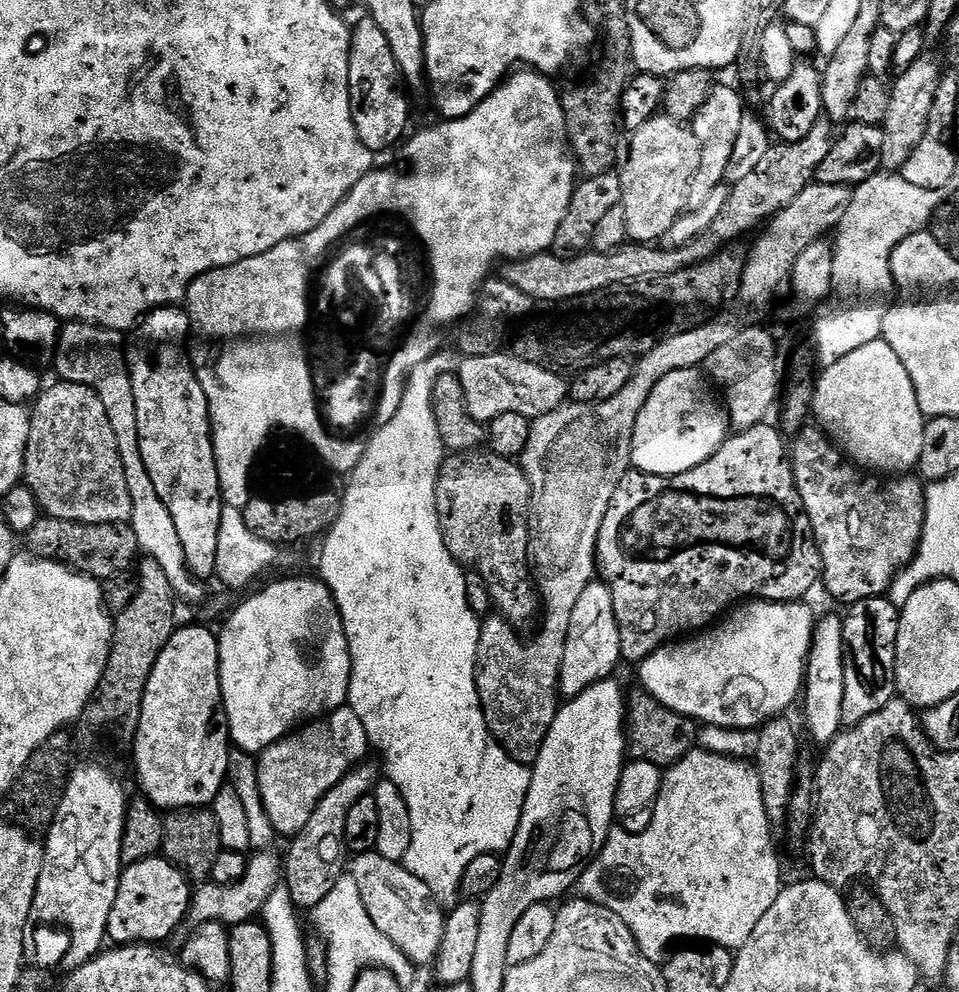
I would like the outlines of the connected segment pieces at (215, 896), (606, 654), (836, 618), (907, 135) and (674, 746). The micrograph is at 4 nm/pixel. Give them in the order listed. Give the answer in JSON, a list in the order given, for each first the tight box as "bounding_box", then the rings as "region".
[{"bounding_box":[187,850,282,927],"region":[[[272,850],[257,851],[248,858],[245,874],[231,884],[201,883],[194,891],[187,917],[197,925],[218,920],[227,927],[255,919],[264,909],[266,899],[282,880],[282,860]]]},{"bounding_box":[560,582,622,698],"region":[[[593,582],[582,590],[574,615],[570,618],[570,634],[566,638],[566,654],[560,671],[560,695],[571,698],[582,694],[591,684],[607,680],[616,667],[622,664],[620,654],[620,631],[614,614],[614,598],[607,584]]]},{"bounding_box":[802,614,845,746],"region":[[[830,614],[817,621],[812,646],[807,657],[805,683],[802,689],[804,714],[811,738],[827,746],[843,729],[842,698],[845,697],[844,632],[841,615]]]},{"bounding_box":[883,54,942,172],"region":[[[924,54],[916,60],[906,72],[897,75],[891,85],[891,102],[888,116],[884,123],[883,162],[885,171],[898,172],[903,169],[914,150],[927,137],[930,111],[933,110],[934,98],[942,79],[942,71],[937,62]]]},{"bounding_box":[626,690,698,770],"region":[[[637,690],[632,696],[629,695],[626,700],[626,752],[632,760],[641,760],[642,762],[654,762],[661,770],[667,770],[676,764],[687,752],[693,751],[697,747],[698,724],[688,716],[676,713],[668,709],[645,690]]]}]

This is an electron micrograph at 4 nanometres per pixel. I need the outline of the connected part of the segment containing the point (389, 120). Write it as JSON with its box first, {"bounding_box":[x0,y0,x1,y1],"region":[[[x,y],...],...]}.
{"bounding_box":[350,18,408,154],"region":[[[363,18],[352,28],[350,50],[350,106],[358,138],[374,154],[387,148],[395,149],[405,139],[408,128],[408,96],[406,85],[400,74],[398,62],[390,51],[390,42],[378,22]]]}

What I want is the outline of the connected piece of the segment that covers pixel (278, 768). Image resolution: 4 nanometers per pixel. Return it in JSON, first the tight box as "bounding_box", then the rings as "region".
{"bounding_box":[256,706,370,838],"region":[[[345,706],[335,708],[327,716],[321,716],[319,720],[311,721],[299,730],[288,733],[259,753],[256,766],[262,804],[277,837],[291,838],[300,835],[306,822],[310,822],[310,814],[314,814],[314,806],[318,806],[324,795],[334,786],[338,786],[338,782],[342,782],[342,778],[350,769],[367,757],[364,756],[367,752],[370,752],[370,745],[362,721],[352,708]]]}

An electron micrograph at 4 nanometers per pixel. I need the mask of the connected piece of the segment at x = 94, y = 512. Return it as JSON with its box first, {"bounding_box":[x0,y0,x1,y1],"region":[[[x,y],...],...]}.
{"bounding_box":[23,382,132,523],"region":[[[56,382],[53,388],[45,387],[41,391],[31,413],[23,483],[33,492],[41,513],[78,523],[129,523],[132,518],[130,490],[126,486],[122,454],[118,454],[118,438],[114,438],[114,426],[110,426],[102,398],[81,384]]]}

